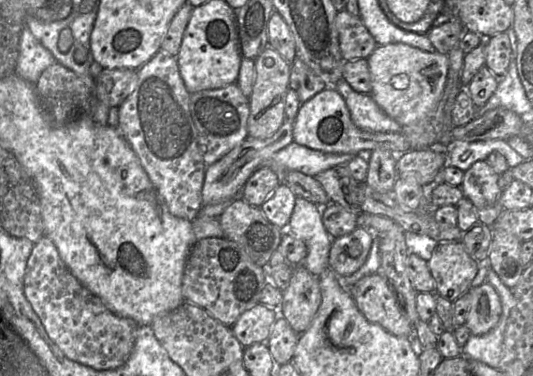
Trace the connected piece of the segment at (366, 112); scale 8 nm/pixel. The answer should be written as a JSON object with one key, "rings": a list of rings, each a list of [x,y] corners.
{"rings":[[[340,79],[334,89],[343,97],[353,123],[361,130],[380,133],[401,133],[402,126],[389,117],[370,94],[354,91]]]}

